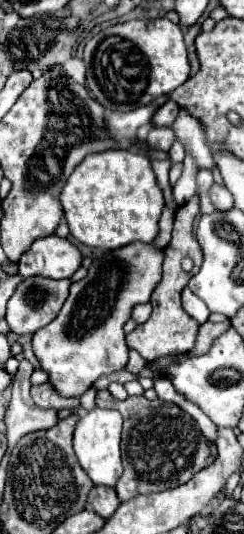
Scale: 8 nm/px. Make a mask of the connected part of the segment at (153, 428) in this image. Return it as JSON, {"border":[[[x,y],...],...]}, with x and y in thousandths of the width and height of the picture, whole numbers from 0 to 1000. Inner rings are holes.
{"border":[[[422,728],[398,732],[398,762],[480,766],[512,785],[496,818],[496,856],[512,882],[471,912],[496,942],[578,923],[676,919],[693,912],[750,908],[750,901],[775,901],[775,893],[791,893],[807,878],[832,878],[832,871],[857,867],[857,826],[816,807],[807,788],[717,755],[676,755],[660,747],[611,751],[586,740],[488,751],[439,728]]]}

